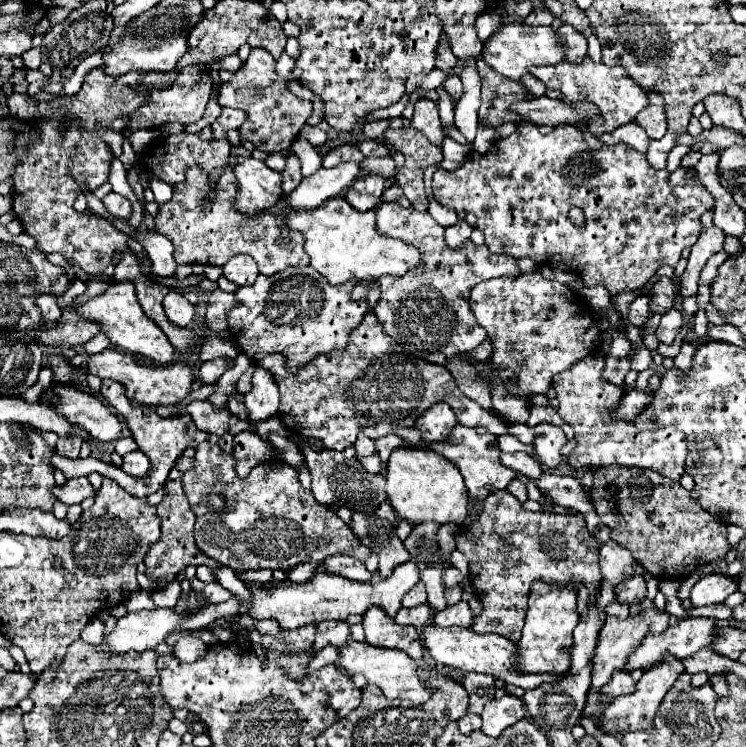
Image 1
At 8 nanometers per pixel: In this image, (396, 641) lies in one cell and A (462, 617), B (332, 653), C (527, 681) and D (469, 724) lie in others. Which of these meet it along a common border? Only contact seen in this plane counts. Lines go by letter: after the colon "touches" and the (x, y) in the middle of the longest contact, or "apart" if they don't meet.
A: apart
B: apart
C: touches (423, 642)
D: apart

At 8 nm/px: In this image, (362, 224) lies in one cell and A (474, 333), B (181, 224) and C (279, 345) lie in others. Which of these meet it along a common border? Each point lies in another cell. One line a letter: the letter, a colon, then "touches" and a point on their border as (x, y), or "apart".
A: touches (400, 240)
B: touches (301, 239)
C: touches (327, 280)

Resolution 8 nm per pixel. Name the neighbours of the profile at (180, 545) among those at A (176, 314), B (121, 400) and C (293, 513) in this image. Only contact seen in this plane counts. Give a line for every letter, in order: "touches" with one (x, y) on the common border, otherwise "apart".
A: apart
B: touches (167, 476)
C: touches (196, 543)

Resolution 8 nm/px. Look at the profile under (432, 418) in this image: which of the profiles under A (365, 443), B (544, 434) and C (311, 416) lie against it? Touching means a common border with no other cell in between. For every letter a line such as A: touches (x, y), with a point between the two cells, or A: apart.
A: apart
B: apart
C: touches (426, 410)

